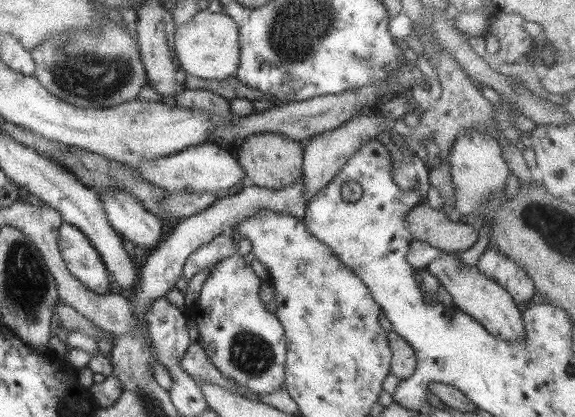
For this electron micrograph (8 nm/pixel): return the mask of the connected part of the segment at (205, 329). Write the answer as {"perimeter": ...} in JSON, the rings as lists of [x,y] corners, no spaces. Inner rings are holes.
{"perimeter":[[[232,254],[210,268],[192,304],[198,327],[196,343],[222,376],[234,379],[236,385],[244,385],[256,395],[269,394],[283,385],[286,351],[282,324],[260,301],[260,282],[242,256]]]}

